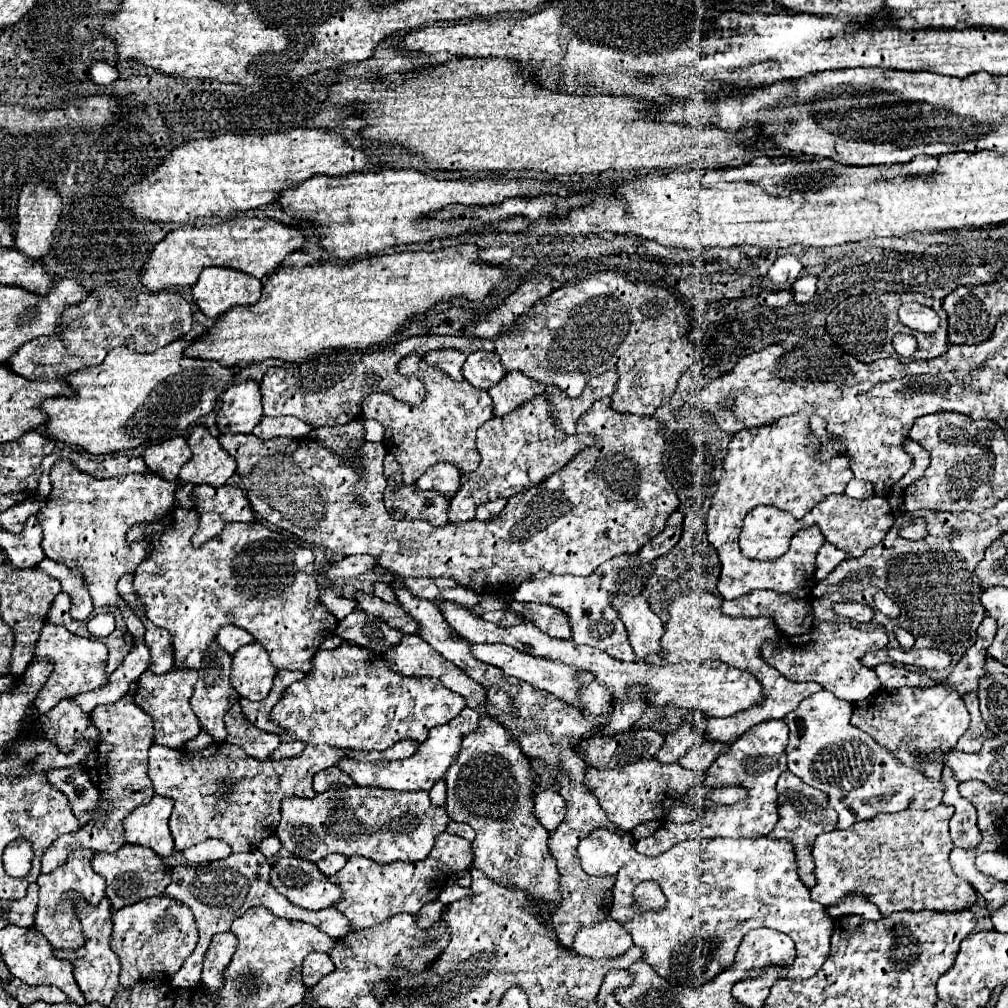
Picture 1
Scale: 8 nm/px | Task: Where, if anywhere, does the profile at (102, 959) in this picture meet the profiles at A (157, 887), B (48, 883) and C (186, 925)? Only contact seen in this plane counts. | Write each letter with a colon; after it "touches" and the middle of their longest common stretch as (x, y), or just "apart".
A: touches (109, 902)
B: touches (81, 930)
C: touches (114, 950)

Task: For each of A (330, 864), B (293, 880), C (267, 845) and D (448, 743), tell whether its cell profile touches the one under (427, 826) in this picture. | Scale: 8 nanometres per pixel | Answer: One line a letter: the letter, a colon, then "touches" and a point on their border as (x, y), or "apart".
A: touches (330, 854)
B: touches (303, 858)
C: touches (279, 839)
D: touches (390, 788)

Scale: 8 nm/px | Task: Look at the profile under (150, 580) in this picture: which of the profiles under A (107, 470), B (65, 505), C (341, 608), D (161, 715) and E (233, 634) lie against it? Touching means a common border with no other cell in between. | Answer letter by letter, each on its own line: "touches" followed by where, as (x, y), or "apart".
A: apart
B: touches (146, 537)
C: touches (326, 606)
D: touches (187, 667)
E: touches (235, 626)

